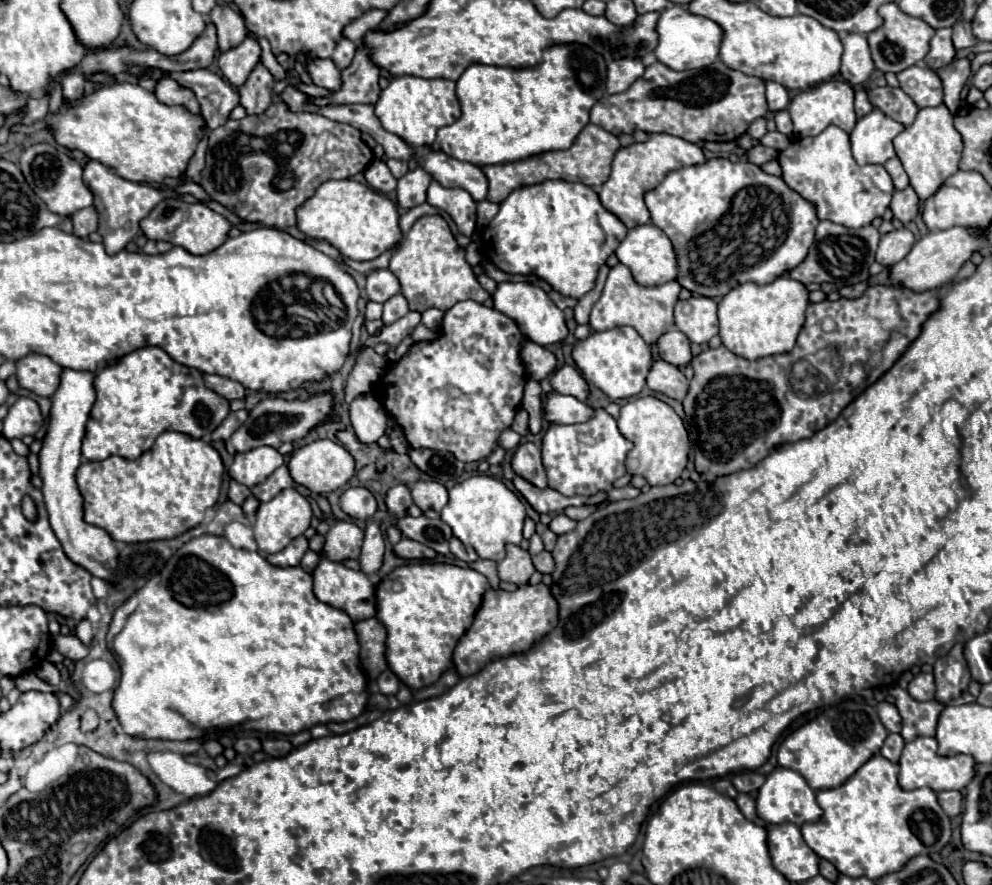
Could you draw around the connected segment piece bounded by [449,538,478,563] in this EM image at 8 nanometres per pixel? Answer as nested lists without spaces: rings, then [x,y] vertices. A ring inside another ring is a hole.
[[[458,538],[449,540],[449,548],[451,553],[458,559],[470,563],[478,560],[478,554],[473,549],[466,548]]]

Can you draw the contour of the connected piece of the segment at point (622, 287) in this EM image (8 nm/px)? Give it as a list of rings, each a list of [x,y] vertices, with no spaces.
[[[618,264],[614,268],[610,268],[606,286],[602,290],[600,300],[594,304],[592,314],[590,314],[590,328],[592,330],[610,330],[616,326],[632,326],[644,340],[646,344],[654,346],[658,342],[658,338],[662,334],[666,334],[670,330],[670,326],[674,324],[674,306],[678,302],[678,294],[680,294],[682,286],[678,282],[666,282],[662,286],[640,286],[634,278],[632,272]]]

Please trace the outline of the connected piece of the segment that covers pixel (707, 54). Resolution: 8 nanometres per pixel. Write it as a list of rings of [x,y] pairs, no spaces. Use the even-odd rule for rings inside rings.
[[[674,4],[660,14],[656,30],[660,38],[658,38],[658,46],[654,54],[658,62],[666,64],[672,70],[692,70],[692,68],[710,66],[718,58],[720,44],[724,38],[722,28],[714,20],[692,14],[686,6],[680,6],[680,4]]]

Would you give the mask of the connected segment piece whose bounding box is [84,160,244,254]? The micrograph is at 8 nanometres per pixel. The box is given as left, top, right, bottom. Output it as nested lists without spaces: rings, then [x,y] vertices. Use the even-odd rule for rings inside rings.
[[[88,160],[86,166],[84,166],[84,182],[86,186],[92,190],[94,194],[94,208],[98,210],[98,216],[100,216],[100,224],[98,224],[98,232],[102,234],[104,238],[104,246],[106,246],[106,252],[108,254],[116,254],[120,252],[140,230],[140,220],[146,218],[150,214],[150,210],[162,200],[162,198],[184,198],[188,203],[202,203],[208,204],[214,212],[226,216],[234,226],[240,226],[244,224],[244,220],[240,216],[236,216],[232,210],[224,208],[220,202],[216,200],[204,200],[199,201],[190,194],[179,195],[172,190],[166,190],[166,192],[158,192],[156,188],[152,186],[146,186],[146,184],[138,184],[138,182],[130,182],[130,180],[124,180],[120,178],[118,174],[114,174],[108,166],[104,166],[102,162],[96,162],[96,160]]]

